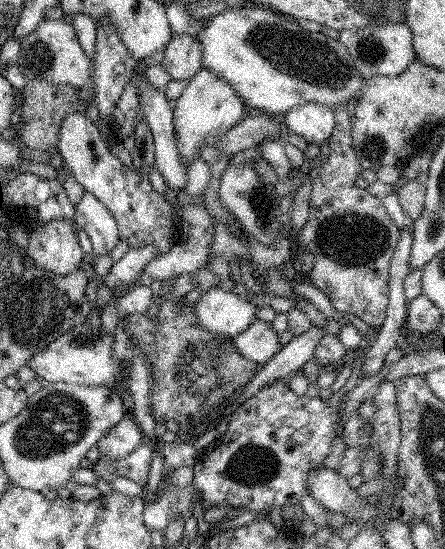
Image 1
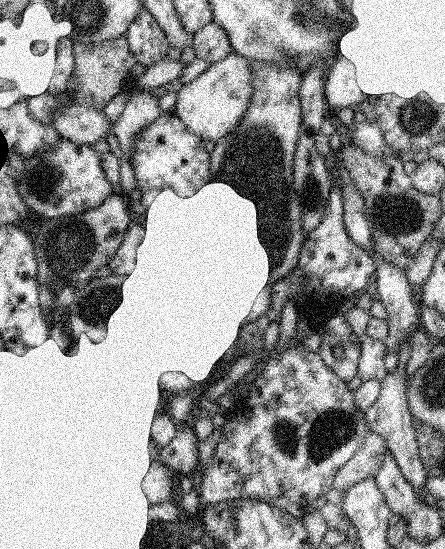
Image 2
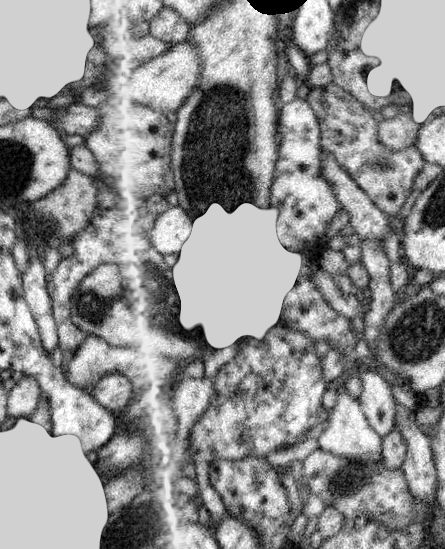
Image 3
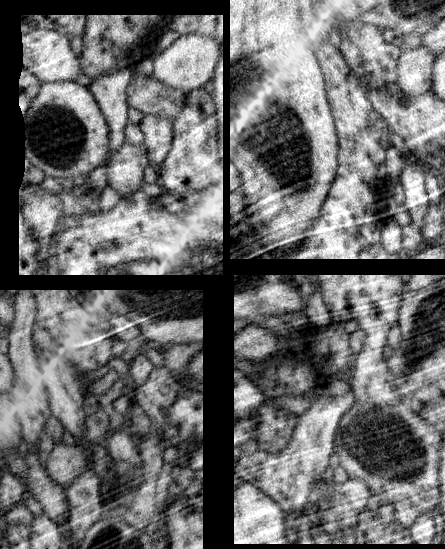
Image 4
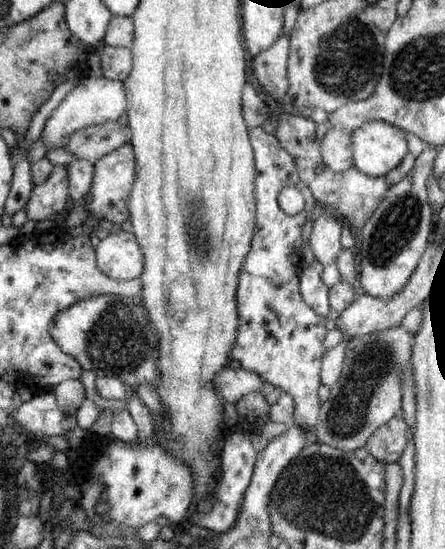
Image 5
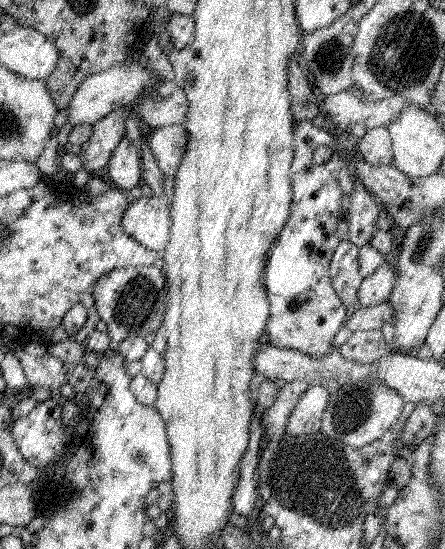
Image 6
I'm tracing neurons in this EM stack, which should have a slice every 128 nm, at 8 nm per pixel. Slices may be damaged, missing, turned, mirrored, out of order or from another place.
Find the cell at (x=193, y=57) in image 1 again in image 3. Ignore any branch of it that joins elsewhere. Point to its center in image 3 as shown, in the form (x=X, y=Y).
(x=165, y=25)

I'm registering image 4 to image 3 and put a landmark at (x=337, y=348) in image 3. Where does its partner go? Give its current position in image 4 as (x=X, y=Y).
(x=377, y=317)

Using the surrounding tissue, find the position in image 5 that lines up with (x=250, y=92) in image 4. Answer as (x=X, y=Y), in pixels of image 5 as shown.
(x=178, y=161)

